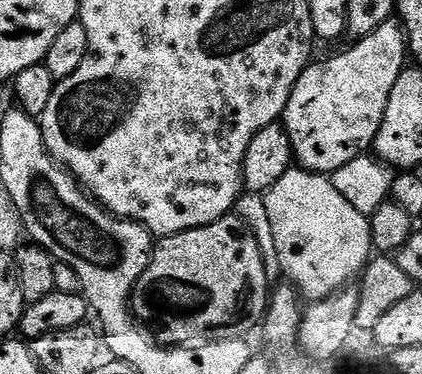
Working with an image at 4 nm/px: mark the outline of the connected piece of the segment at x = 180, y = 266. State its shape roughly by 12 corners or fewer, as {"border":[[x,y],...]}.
{"border":[[241,218],[161,239],[130,312],[167,348],[243,337],[272,282]]}

